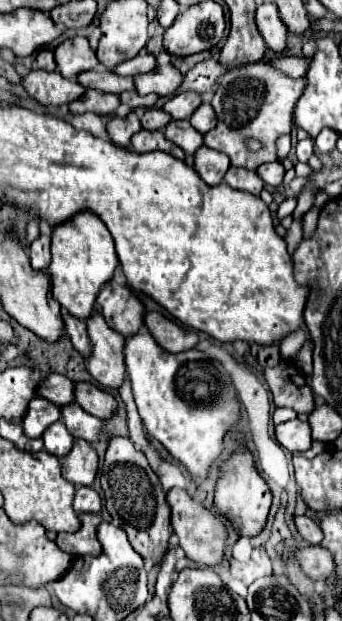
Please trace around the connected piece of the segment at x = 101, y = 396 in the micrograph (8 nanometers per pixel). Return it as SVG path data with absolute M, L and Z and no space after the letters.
M74 383L76 403L98 419L108 419L116 413L116 399L92 383Z

